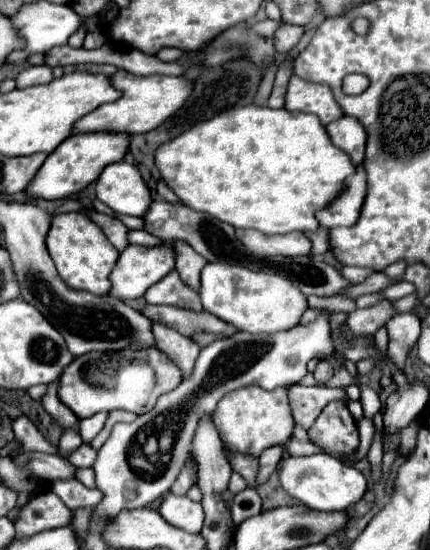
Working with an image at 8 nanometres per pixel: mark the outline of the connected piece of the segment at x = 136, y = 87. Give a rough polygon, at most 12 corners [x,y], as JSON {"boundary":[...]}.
{"boundary":[[111,75],[121,101],[75,123],[75,133],[147,133],[193,93],[187,77]]}

